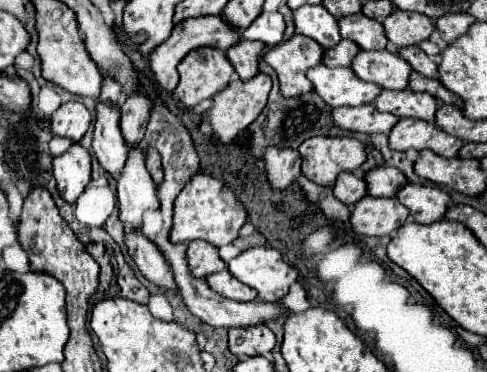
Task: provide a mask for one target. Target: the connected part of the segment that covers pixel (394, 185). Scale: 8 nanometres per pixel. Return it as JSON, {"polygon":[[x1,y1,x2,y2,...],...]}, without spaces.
{"polygon":[[375,166,363,176,367,184,367,194,369,196,395,196,405,184,407,178,403,176,401,170,397,168,387,168,387,166]]}

